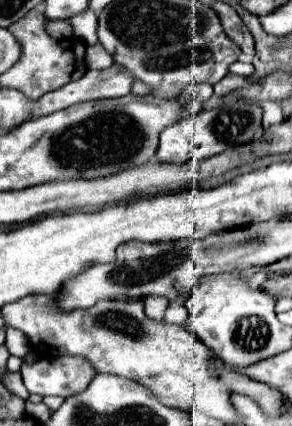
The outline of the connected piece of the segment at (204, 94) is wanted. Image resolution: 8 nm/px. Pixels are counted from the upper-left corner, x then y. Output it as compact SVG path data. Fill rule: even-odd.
M191 84L183 94L181 98L187 100L187 110L185 114L191 116L191 114L197 114L199 108L203 108L203 104L211 98L213 94L213 86L211 84Z

